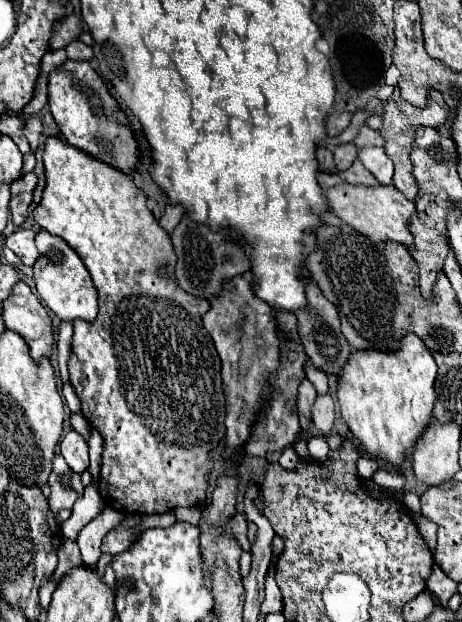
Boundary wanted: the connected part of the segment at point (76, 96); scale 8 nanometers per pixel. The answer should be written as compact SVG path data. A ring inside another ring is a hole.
M64 61L48 75L48 105L64 139L90 153L92 157L130 173L136 165L136 139L132 137L126 115L108 93L102 77L88 61Z

